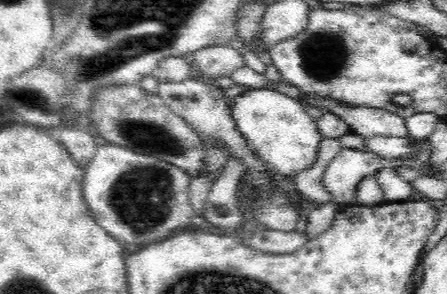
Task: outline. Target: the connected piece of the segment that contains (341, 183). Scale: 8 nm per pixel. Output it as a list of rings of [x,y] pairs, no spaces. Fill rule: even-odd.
[[[342,147],[324,171],[322,182],[331,200],[342,208],[357,204],[356,189],[365,176],[372,176],[382,167],[405,166],[402,160],[381,158],[375,152]]]

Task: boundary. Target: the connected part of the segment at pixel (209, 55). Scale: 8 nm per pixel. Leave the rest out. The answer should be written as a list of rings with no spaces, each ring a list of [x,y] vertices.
[[[230,45],[198,50],[191,63],[194,75],[212,82],[215,78],[230,77],[232,72],[244,65],[244,57]]]

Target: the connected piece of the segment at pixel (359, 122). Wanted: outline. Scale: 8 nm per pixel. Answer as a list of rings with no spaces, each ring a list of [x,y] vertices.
[[[267,78],[266,81],[268,81],[266,88],[284,93],[298,101],[304,100],[310,106],[314,104],[314,106],[340,117],[344,123],[348,124],[353,134],[357,134],[363,139],[372,138],[372,136],[406,137],[408,134],[406,119],[381,108],[339,104],[329,98],[328,100],[319,98],[320,94],[306,94],[285,81],[275,83],[270,82]]]

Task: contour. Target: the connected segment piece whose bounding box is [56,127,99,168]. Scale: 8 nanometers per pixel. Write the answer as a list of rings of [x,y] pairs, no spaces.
[[[77,127],[59,128],[56,137],[66,147],[70,156],[83,168],[92,160],[99,146],[91,133],[88,134]]]

